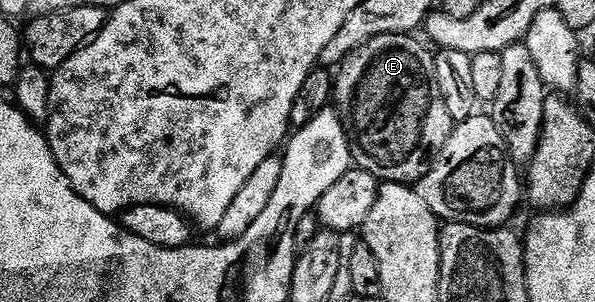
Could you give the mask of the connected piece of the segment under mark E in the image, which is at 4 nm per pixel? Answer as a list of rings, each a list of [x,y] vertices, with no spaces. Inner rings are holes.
[[[406,33],[378,35],[350,51],[334,73],[334,108],[348,136],[355,168],[370,171],[370,175],[381,182],[421,181],[428,174],[429,165],[446,147],[446,139],[450,139],[454,128],[450,111],[446,111],[446,99],[442,99],[442,91],[438,91],[433,50],[423,40],[416,39]]]

